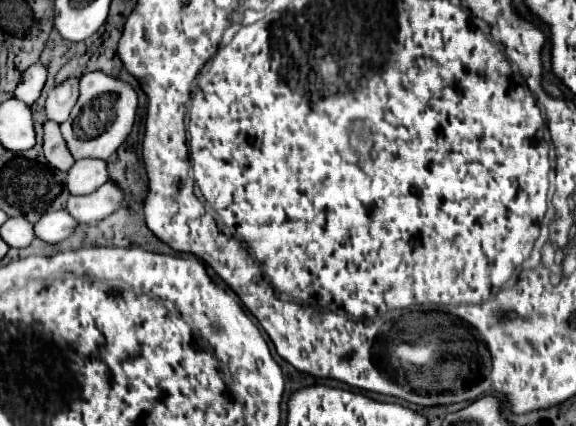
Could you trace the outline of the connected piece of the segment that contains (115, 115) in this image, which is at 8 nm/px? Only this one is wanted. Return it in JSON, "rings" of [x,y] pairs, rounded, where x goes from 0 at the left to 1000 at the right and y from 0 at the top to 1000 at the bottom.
{"rings":[[[182,169],[148,174],[137,192],[137,235],[113,291],[106,291],[109,329],[127,371],[175,371],[186,376],[224,319],[238,258],[234,211]]]}

